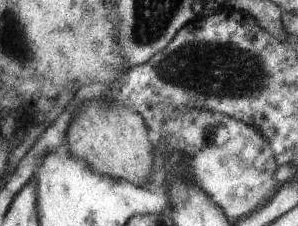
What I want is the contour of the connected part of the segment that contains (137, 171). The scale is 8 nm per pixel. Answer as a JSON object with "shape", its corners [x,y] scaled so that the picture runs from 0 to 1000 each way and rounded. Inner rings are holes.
{"shape":[[[302,442],[272,469],[272,482],[235,544],[225,580],[238,686],[285,712],[299,743],[346,779],[416,796],[460,823],[483,823],[513,783],[520,708],[517,624],[500,606],[500,571],[483,522],[426,473],[386,469],[329,442]]]}

